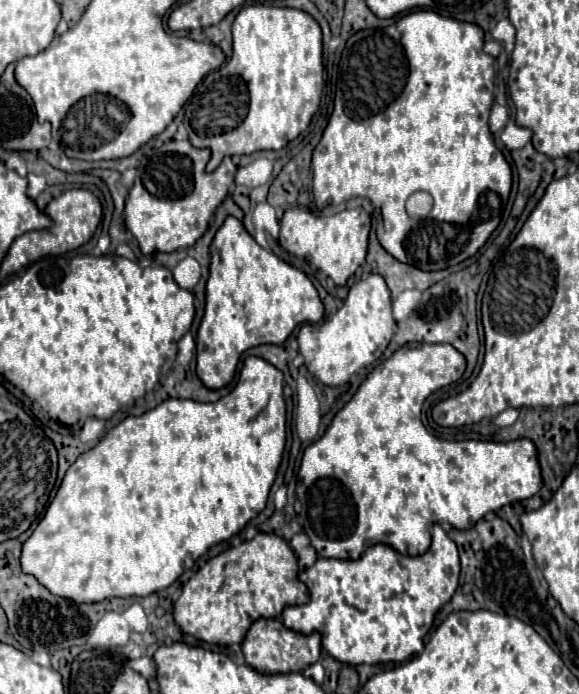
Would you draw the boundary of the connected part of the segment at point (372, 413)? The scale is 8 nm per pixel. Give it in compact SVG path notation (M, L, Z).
M419 343L415 345L403 345L399 347L389 359L385 359L383 363L379 363L367 377L365 381L359 385L357 393L351 397L349 403L345 403L343 409L339 409L331 421L331 425L327 427L327 431L323 433L321 439L313 441L305 451L303 451L303 459L299 465L299 473L297 473L297 499L303 507L303 531L309 537L309 541L313 543L315 551L319 557L335 557L335 559L359 559L363 555L363 551L367 551L371 545L377 543L385 543L391 545L393 549L397 549L403 555L421 555L423 551L429 549L429 537L431 537L431 525L433 523L443 523L447 521L449 525L457 527L457 529L467 529L471 525L475 525L487 511L499 511L503 505L509 505L513 501L521 501L521 499L529 499L533 497L539 489L541 489L541 469L539 469L539 461L537 461L537 449L533 445L533 441L529 439L515 439L515 441L505 441L505 443L493 443L493 441L441 441L433 435L427 433L427 429L421 423L421 405L425 401L425 397L429 397L433 391L455 383L465 371L465 357L451 345L447 343L437 343L437 345L429 345L429 343Z

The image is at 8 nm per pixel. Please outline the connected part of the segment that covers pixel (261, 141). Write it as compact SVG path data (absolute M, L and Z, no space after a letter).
M245 5L233 21L233 55L231 59L209 73L195 89L193 97L185 103L183 125L189 133L193 147L209 147L211 159L207 173L211 173L225 155L249 155L263 149L283 149L301 131L307 129L321 101L323 85L323 43L317 21L291 7L273 5Z

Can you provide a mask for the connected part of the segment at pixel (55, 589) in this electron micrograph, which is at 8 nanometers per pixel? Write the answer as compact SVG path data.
M247 357L239 371L237 385L231 393L215 403L199 403L191 399L165 399L155 409L145 411L139 417L129 415L119 425L109 429L103 439L89 451L81 453L77 461L67 469L55 499L49 503L43 519L37 523L31 537L21 549L21 569L35 575L53 595L67 597L75 603L97 603L109 597L147 597L159 589L169 587L185 569L189 569L209 547L227 541L239 533L245 523L257 517L265 509L269 489L273 485L277 467L281 463L285 447L285 401L283 401L283 373L261 357Z

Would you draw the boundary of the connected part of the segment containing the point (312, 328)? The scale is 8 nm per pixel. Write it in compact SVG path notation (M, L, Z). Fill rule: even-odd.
M371 273L367 279L355 281L345 297L341 309L321 323L303 323L297 341L299 353L305 357L305 365L309 373L313 373L323 385L343 385L349 377L379 359L389 345L395 319L391 313L391 293L387 291L387 283L381 275Z

